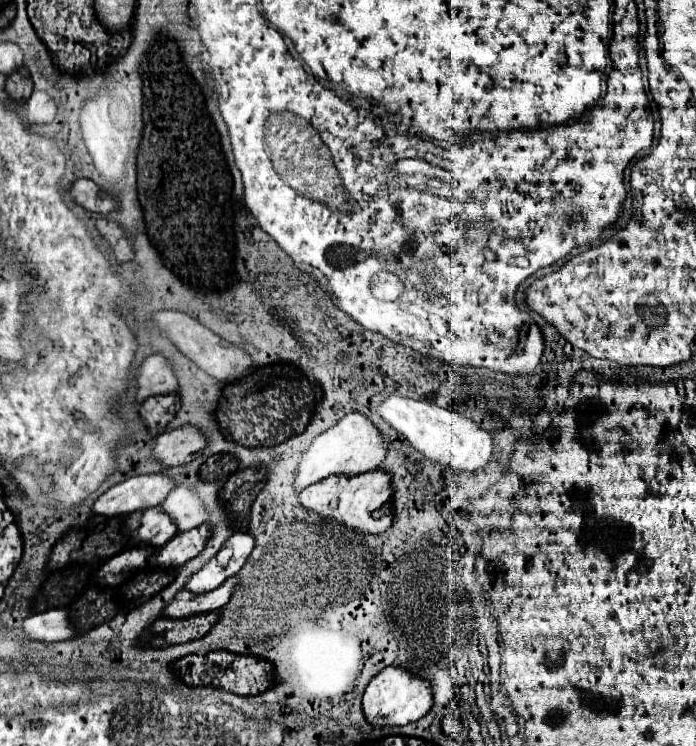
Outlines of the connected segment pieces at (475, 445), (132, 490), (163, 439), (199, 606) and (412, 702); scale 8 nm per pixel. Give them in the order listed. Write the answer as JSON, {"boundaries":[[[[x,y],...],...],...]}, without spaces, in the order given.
{"boundaries":[[[[388,397],[380,407],[378,413],[384,421],[388,421],[400,435],[404,435],[410,445],[426,455],[432,461],[450,465],[454,469],[480,469],[492,459],[492,435],[478,427],[472,419],[438,407],[428,401],[416,401],[406,397]]],[[[164,473],[132,477],[120,485],[114,485],[104,495],[100,495],[100,499],[94,503],[94,513],[114,517],[156,507],[168,497],[168,493],[174,487],[176,479]]],[[[184,425],[184,429],[176,429],[172,433],[162,433],[154,447],[154,457],[166,465],[184,465],[202,455],[208,439],[194,425]]],[[[230,577],[218,589],[200,593],[200,595],[182,589],[176,595],[176,599],[164,609],[164,615],[172,619],[184,619],[184,617],[198,615],[198,613],[218,611],[218,607],[224,607],[224,603],[228,603],[228,599],[234,595],[236,583],[238,583],[238,577]]],[[[388,665],[384,667],[366,687],[364,693],[364,715],[368,723],[376,727],[384,725],[408,725],[418,719],[422,719],[434,703],[434,689],[432,681],[426,677],[414,675],[412,671],[400,667],[400,665]]]]}

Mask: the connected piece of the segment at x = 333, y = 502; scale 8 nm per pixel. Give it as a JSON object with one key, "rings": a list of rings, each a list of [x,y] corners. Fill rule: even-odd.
{"rings":[[[372,469],[358,475],[330,475],[300,493],[300,503],[326,519],[342,521],[352,529],[362,529],[364,533],[382,533],[392,525],[392,475],[384,469]]]}

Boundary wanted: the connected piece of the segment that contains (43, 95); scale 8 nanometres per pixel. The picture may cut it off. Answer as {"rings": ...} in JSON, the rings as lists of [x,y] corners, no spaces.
{"rings":[[[34,91],[28,99],[28,121],[34,123],[50,123],[56,117],[56,103],[46,91]]]}

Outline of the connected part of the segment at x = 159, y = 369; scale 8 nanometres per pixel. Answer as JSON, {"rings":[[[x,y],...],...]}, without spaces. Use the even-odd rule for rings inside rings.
{"rings":[[[156,353],[148,357],[138,369],[138,385],[140,389],[136,399],[144,401],[146,397],[152,397],[152,395],[174,393],[178,389],[178,379],[170,361],[162,353]]]}

